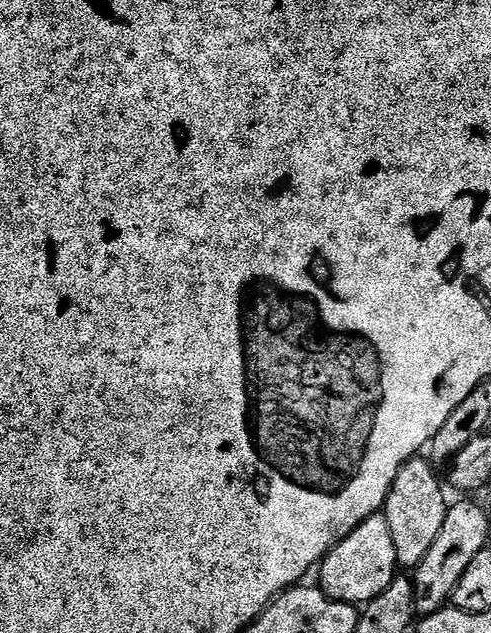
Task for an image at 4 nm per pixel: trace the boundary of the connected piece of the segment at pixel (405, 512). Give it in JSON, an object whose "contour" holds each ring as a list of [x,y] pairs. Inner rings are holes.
{"contour":[[[417,456],[403,466],[390,488],[388,498],[384,502],[383,516],[386,524],[390,524],[390,536],[394,540],[394,556],[397,567],[412,572],[422,560],[426,560],[426,552],[434,544],[438,532],[446,520],[446,512],[450,505],[444,499],[445,487],[435,478],[434,467],[427,457]]]}

